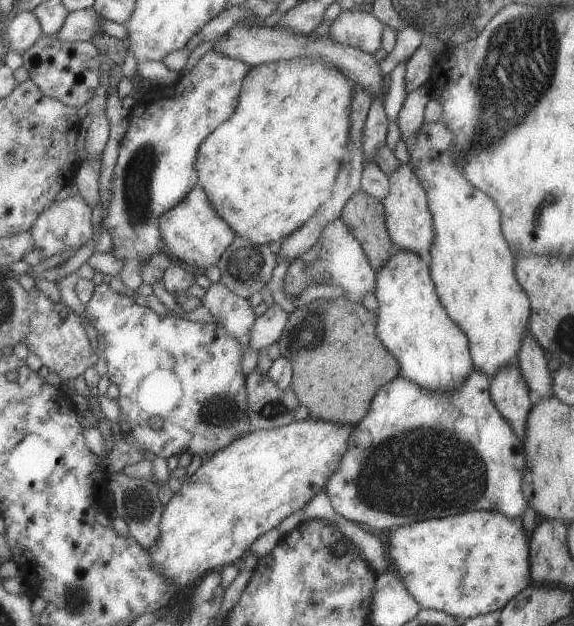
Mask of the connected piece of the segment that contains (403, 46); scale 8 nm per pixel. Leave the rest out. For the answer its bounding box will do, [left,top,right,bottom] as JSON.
[378,24,424,74]

